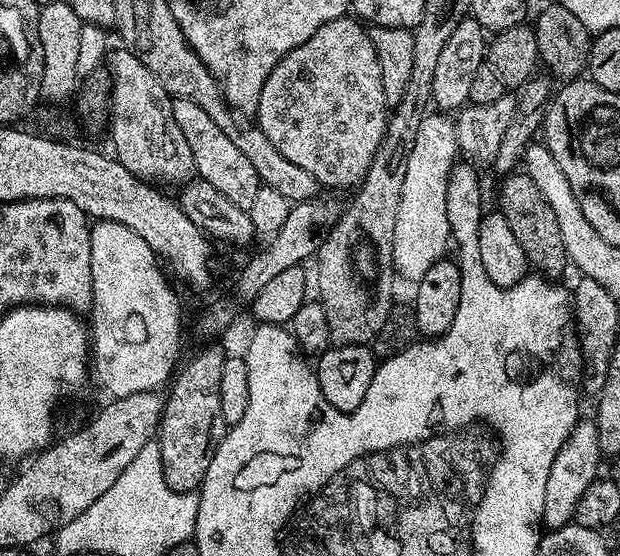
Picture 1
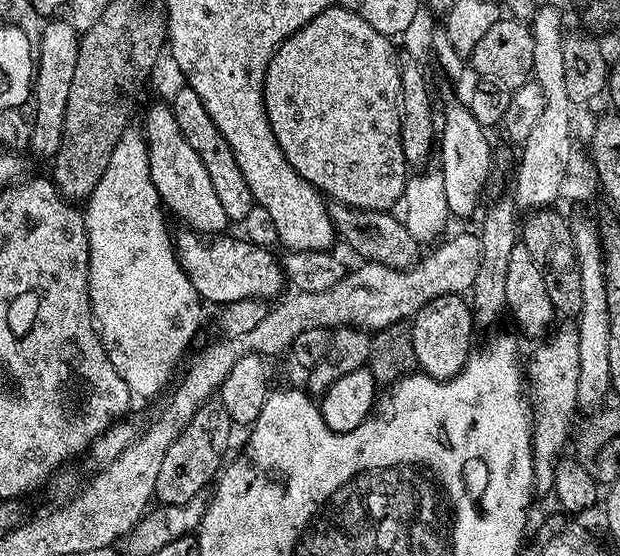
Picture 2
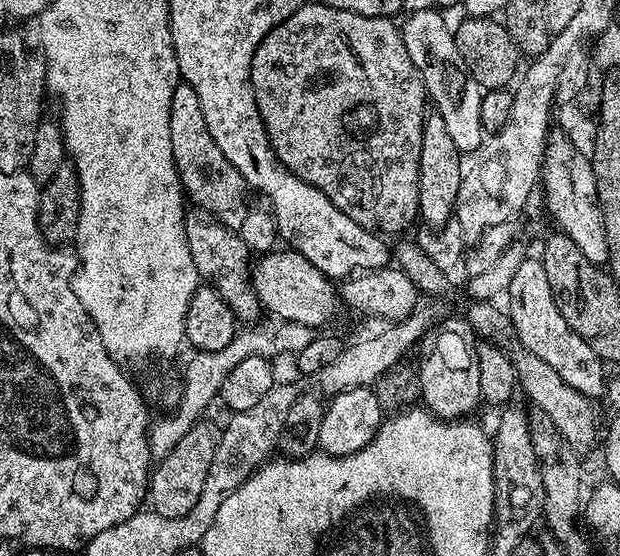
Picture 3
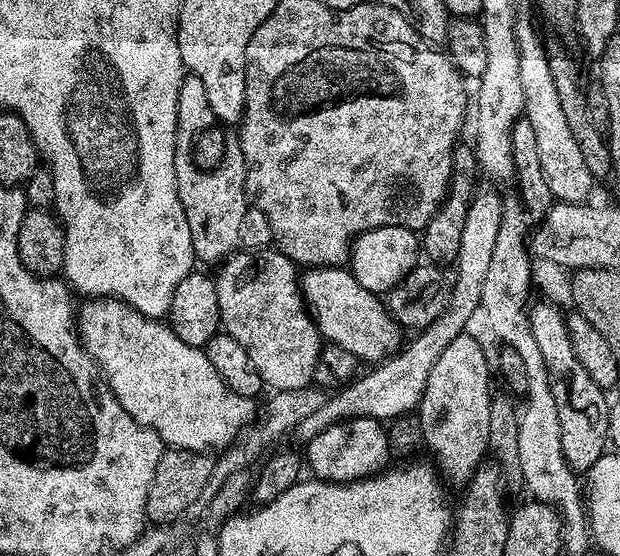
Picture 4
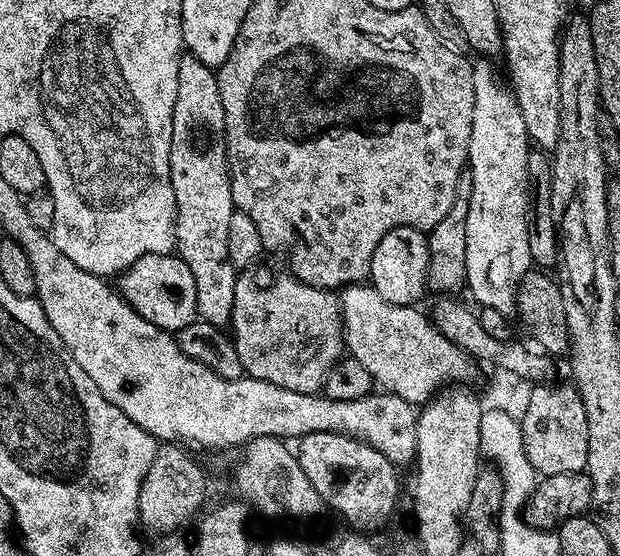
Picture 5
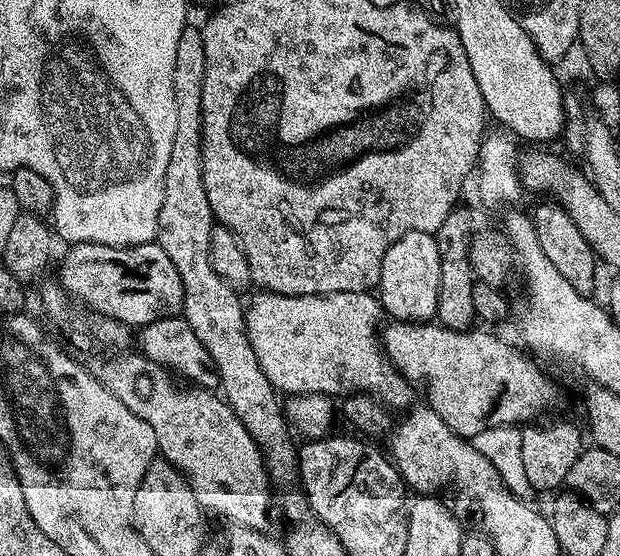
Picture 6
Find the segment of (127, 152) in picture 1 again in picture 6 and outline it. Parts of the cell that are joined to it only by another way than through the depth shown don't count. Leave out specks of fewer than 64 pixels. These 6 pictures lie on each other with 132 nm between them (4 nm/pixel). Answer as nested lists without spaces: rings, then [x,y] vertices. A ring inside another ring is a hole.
[[[260,290],[255,294],[257,296],[252,301],[247,301],[244,321],[248,327],[250,346],[254,346],[254,354],[258,358],[258,366],[262,366],[262,374],[266,374],[277,393],[323,394],[329,398],[340,398],[353,392],[367,392],[389,409],[408,410],[413,407],[413,385],[384,353],[378,335],[382,309],[379,299],[372,292],[287,296]]]

